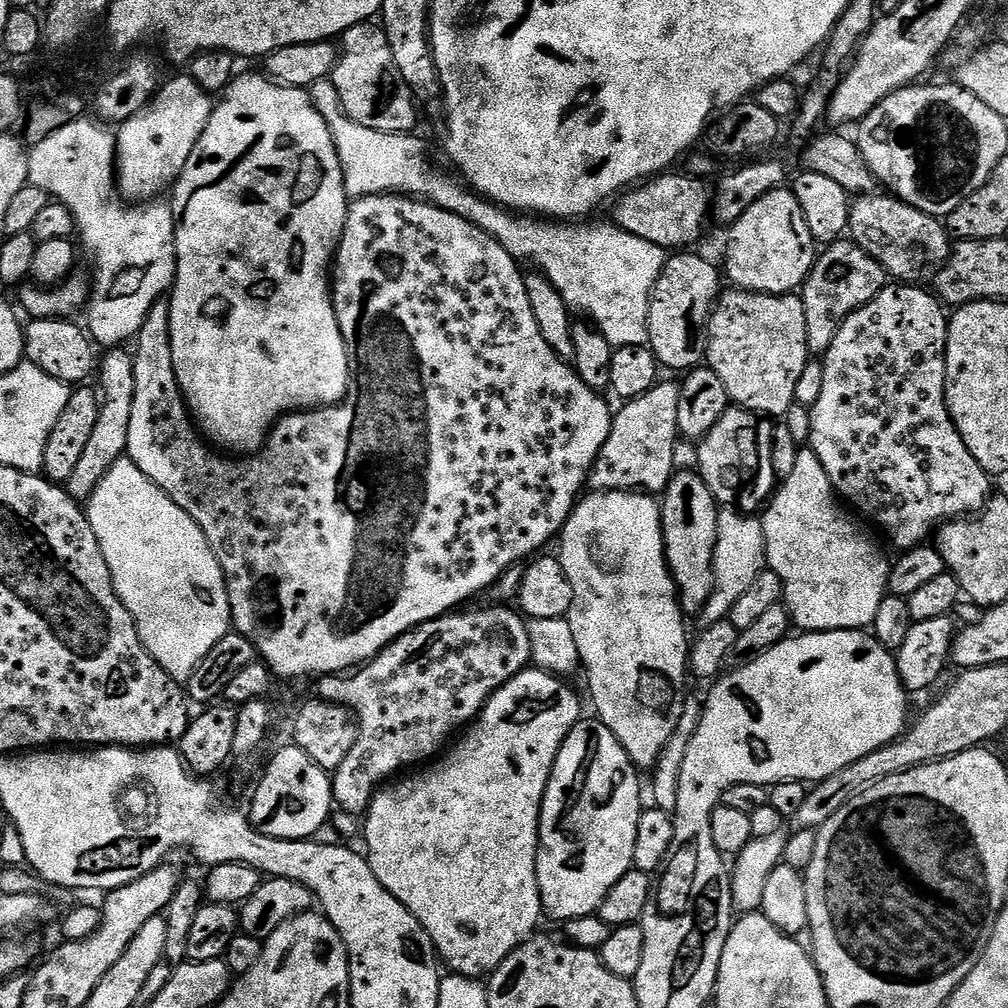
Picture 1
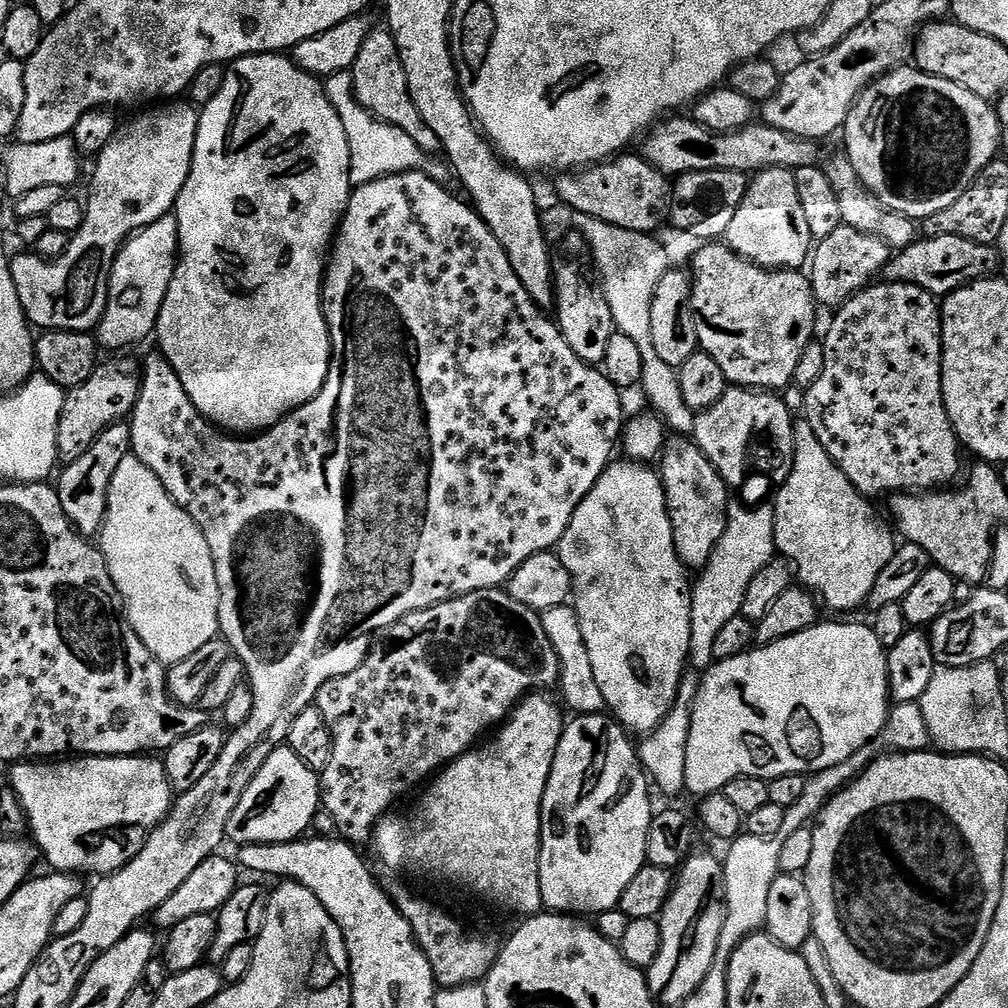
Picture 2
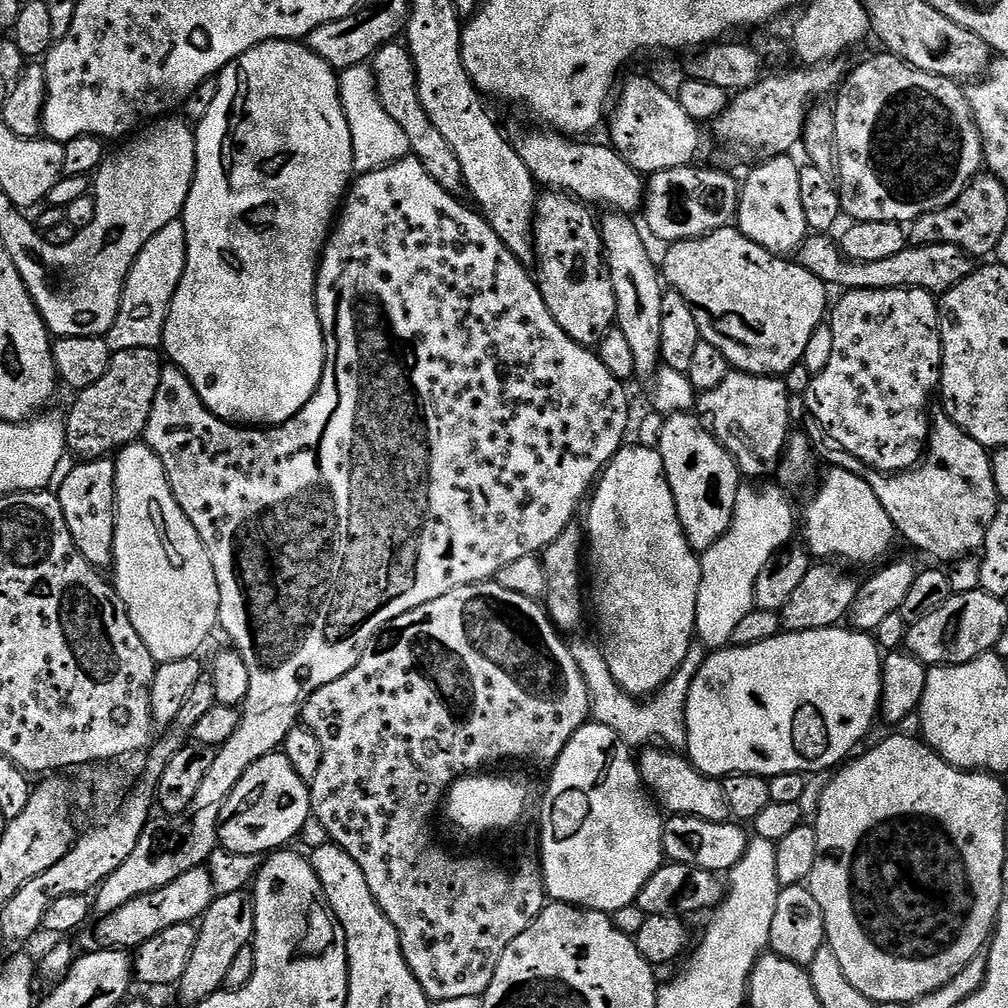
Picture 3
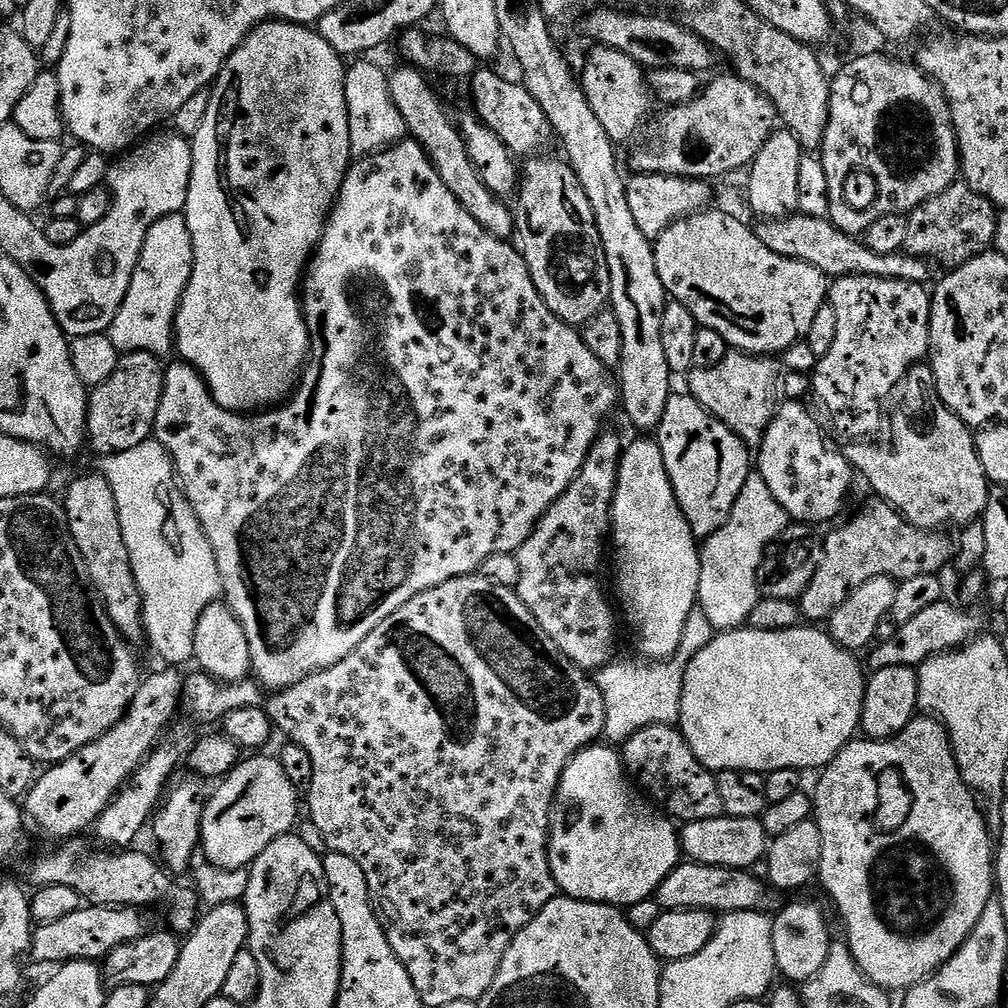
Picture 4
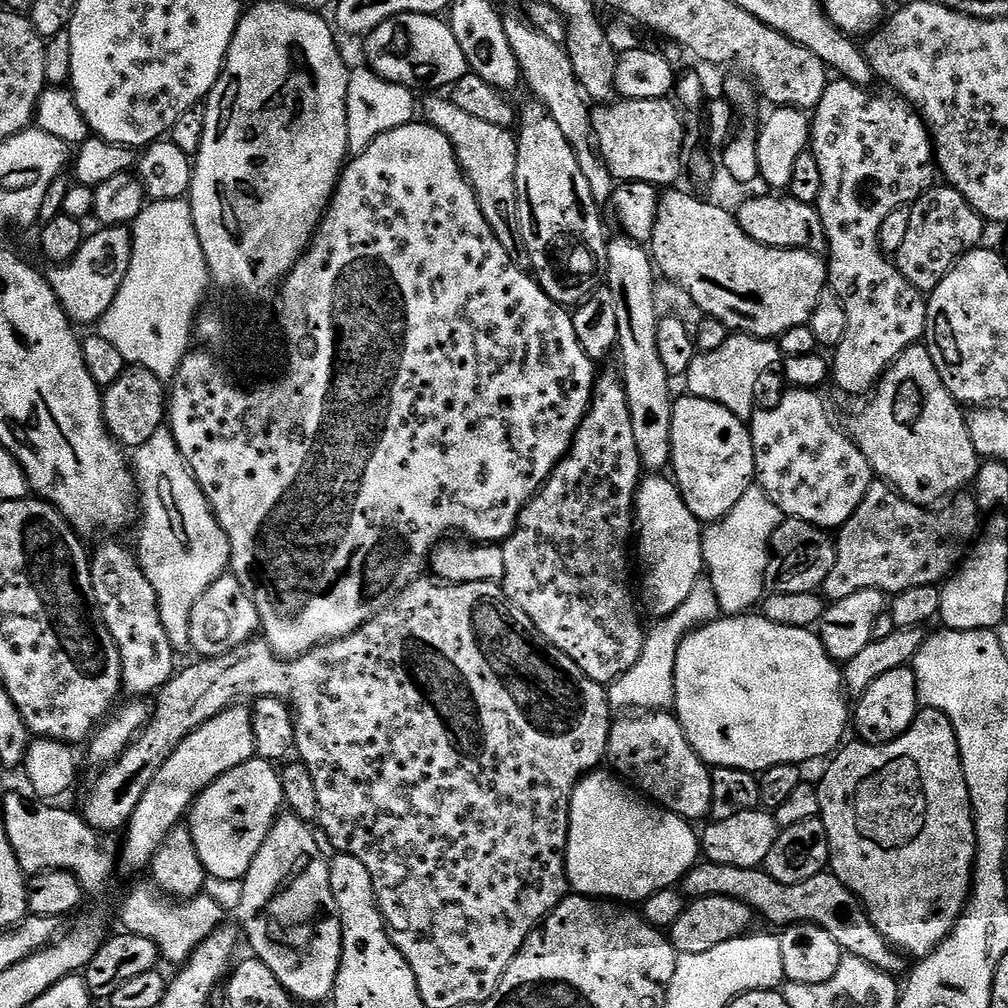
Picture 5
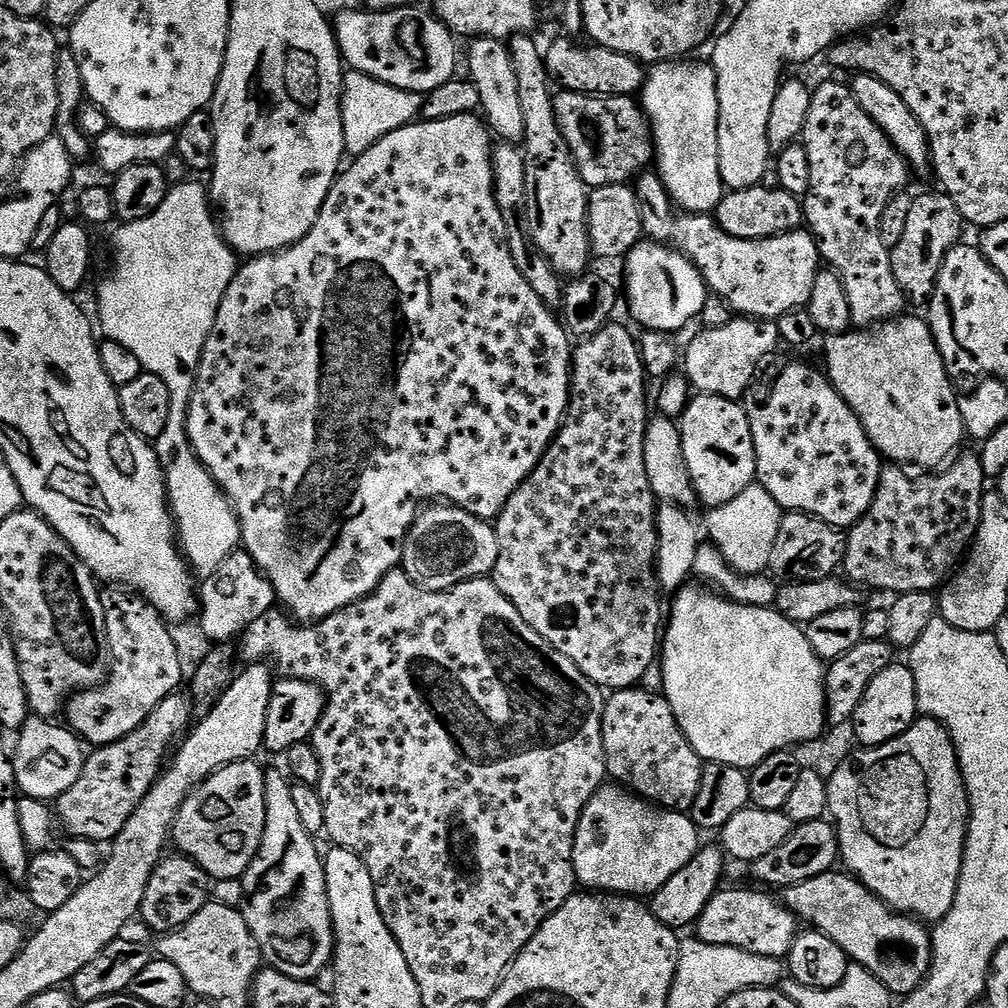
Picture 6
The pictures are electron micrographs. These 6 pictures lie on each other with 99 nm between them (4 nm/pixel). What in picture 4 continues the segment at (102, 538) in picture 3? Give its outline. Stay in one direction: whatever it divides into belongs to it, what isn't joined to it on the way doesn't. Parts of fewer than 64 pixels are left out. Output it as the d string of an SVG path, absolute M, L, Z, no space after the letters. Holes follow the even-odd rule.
M103 474L96 476L80 476L68 488L68 493L62 496L64 513L68 519L68 529L74 538L74 546L82 554L86 562L86 570L90 574L92 584L100 593L100 601L104 604L110 622L114 622L117 630L123 634L129 644L139 645L139 640L145 639L144 631L144 603L142 594L138 590L138 582L134 578L134 566L130 562L130 550L126 550L126 538L122 538L122 526L118 518L118 502L114 502L114 490Z

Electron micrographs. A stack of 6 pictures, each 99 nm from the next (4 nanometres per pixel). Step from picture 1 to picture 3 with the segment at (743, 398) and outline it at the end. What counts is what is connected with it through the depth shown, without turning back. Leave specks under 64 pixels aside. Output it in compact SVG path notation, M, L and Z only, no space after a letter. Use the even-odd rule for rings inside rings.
M736 226L719 228L693 240L679 240L676 244L667 245L666 251L668 253L664 256L664 264L662 260L663 283L671 291L682 294L682 298L686 298L686 302L692 308L694 322L698 322L700 339L710 342L710 346L715 346L716 349L722 350L722 354L726 354L726 362L735 371L749 372L755 376L779 376L782 378L790 370L790 366L794 366L803 361L804 355L806 354L806 346L810 343L810 337L813 336L814 330L818 330L818 326L825 323L826 313L830 308L830 300L828 304L828 292L830 293L829 285L822 283L814 273L806 270L795 259L785 258L783 255L758 246L758 242L754 242L750 238L743 236L740 233L739 227Z

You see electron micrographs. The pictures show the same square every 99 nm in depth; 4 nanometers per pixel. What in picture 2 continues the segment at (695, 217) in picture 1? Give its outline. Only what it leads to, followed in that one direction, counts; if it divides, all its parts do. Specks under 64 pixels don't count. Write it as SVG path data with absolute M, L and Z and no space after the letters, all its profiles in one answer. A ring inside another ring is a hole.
M632 154L613 156L602 164L557 179L559 203L590 218L610 222L610 226L622 226L622 230L655 233L655 228L665 223L670 207L669 177L663 176L643 155L628 155Z

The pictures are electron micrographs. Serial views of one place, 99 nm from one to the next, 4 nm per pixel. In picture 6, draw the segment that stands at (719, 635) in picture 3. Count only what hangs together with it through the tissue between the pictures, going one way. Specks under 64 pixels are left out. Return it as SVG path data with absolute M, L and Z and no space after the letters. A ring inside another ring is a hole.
M753 482L730 502L711 509L707 513L708 532L711 543L730 562L730 566L741 577L767 573L770 568L770 554L774 554L774 538L778 538L782 509L759 482Z

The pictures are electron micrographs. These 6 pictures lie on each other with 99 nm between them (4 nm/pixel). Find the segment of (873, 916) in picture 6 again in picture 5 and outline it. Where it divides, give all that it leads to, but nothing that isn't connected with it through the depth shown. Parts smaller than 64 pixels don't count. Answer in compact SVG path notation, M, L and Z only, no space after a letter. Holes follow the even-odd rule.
M700 862L684 875L682 892L692 900L703 896L734 898L750 906L759 919L761 916L762 919L777 924L777 929L780 930L790 928L793 924L813 924L826 930L826 934L830 934L830 938L838 942L841 953L862 958L870 962L870 966L889 974L905 971L905 957L872 925L860 899L831 870L814 874L814 878L806 878L806 882L787 884L778 882L778 878L770 878L763 867L743 868Z

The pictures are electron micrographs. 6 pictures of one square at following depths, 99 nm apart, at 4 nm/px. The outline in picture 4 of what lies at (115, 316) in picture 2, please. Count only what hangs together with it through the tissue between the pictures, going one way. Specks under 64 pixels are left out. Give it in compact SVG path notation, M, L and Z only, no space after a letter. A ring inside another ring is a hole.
M182 214L162 218L153 228L150 242L142 246L130 290L118 310L110 329L114 346L120 353L153 352L164 358L174 348L176 312L190 282L194 250L192 235Z

